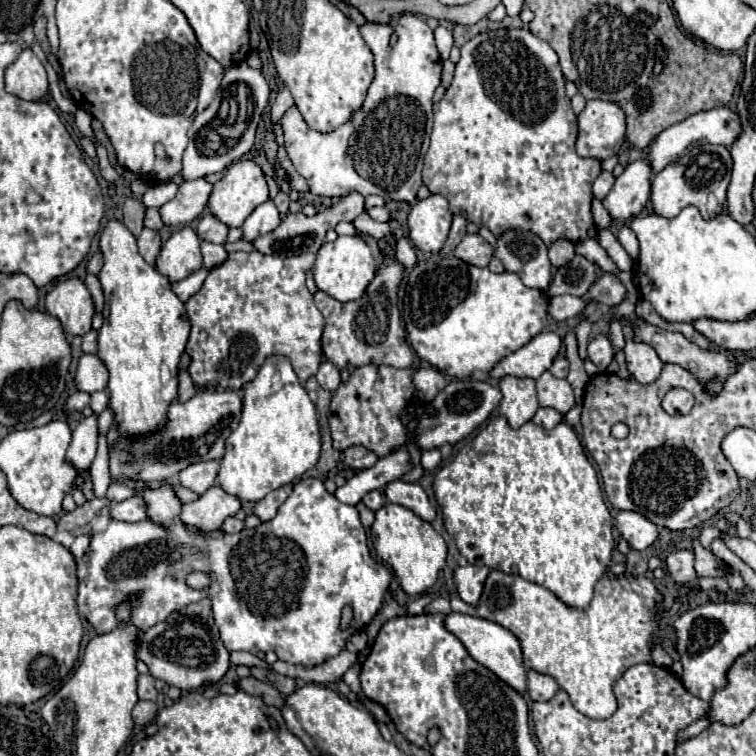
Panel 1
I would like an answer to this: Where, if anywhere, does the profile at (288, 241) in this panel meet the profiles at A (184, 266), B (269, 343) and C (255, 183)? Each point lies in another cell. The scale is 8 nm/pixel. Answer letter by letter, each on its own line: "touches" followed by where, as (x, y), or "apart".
A: apart
B: touches (280, 256)
C: apart

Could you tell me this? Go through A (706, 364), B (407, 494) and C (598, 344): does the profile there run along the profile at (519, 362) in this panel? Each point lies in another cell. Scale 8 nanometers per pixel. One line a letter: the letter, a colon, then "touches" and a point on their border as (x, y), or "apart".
A: apart
B: apart
C: apart

